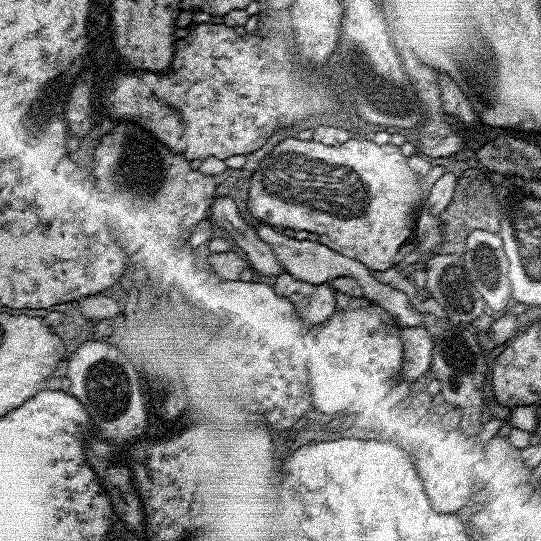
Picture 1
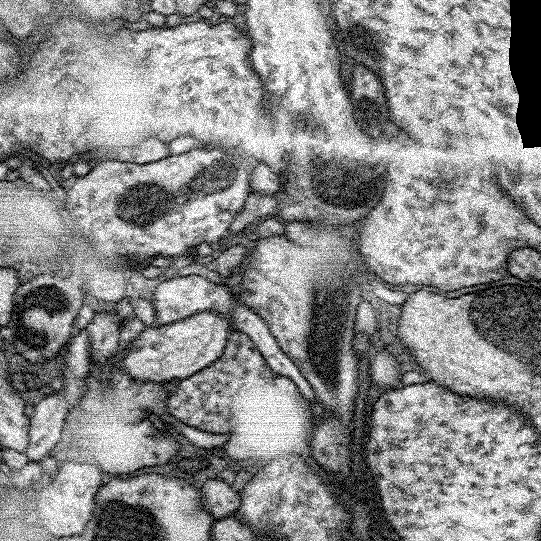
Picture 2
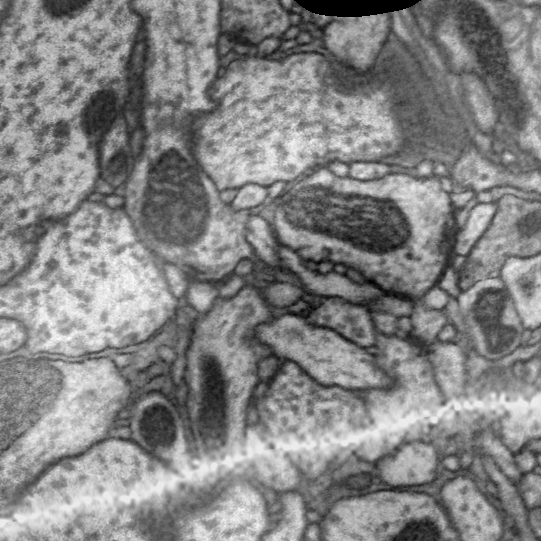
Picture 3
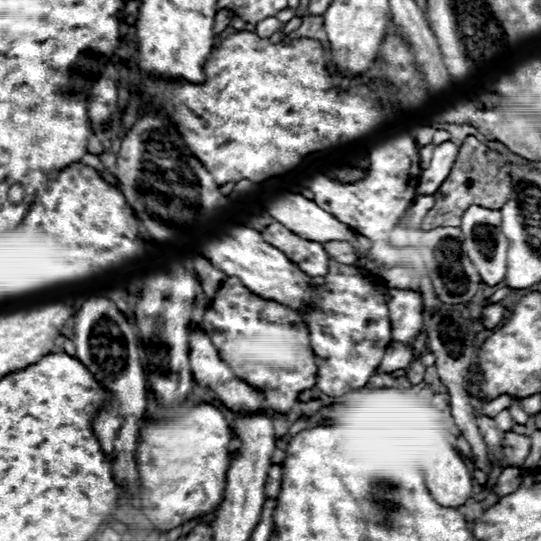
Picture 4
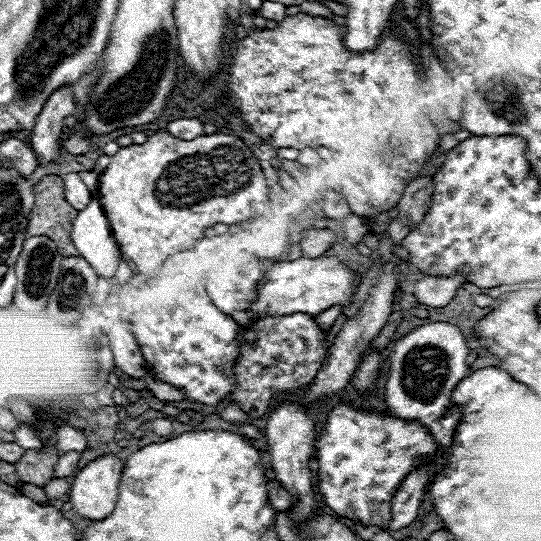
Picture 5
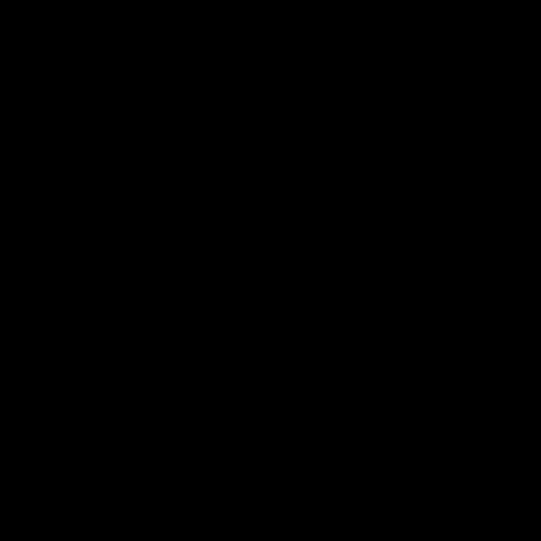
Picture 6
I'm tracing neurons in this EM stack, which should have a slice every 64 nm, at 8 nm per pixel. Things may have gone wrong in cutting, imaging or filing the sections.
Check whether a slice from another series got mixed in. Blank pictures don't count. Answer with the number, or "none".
none

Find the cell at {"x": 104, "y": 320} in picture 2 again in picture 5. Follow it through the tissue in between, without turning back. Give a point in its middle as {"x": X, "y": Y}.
{"x": 128, "y": 357}

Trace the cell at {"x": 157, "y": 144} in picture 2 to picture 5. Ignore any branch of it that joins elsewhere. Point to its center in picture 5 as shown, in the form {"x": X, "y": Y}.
{"x": 184, "y": 130}

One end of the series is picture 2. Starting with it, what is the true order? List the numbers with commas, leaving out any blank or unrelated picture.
2, 3, 4, 1, 5

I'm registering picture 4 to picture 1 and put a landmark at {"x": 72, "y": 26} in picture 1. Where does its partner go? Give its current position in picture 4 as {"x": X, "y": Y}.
{"x": 99, "y": 11}

